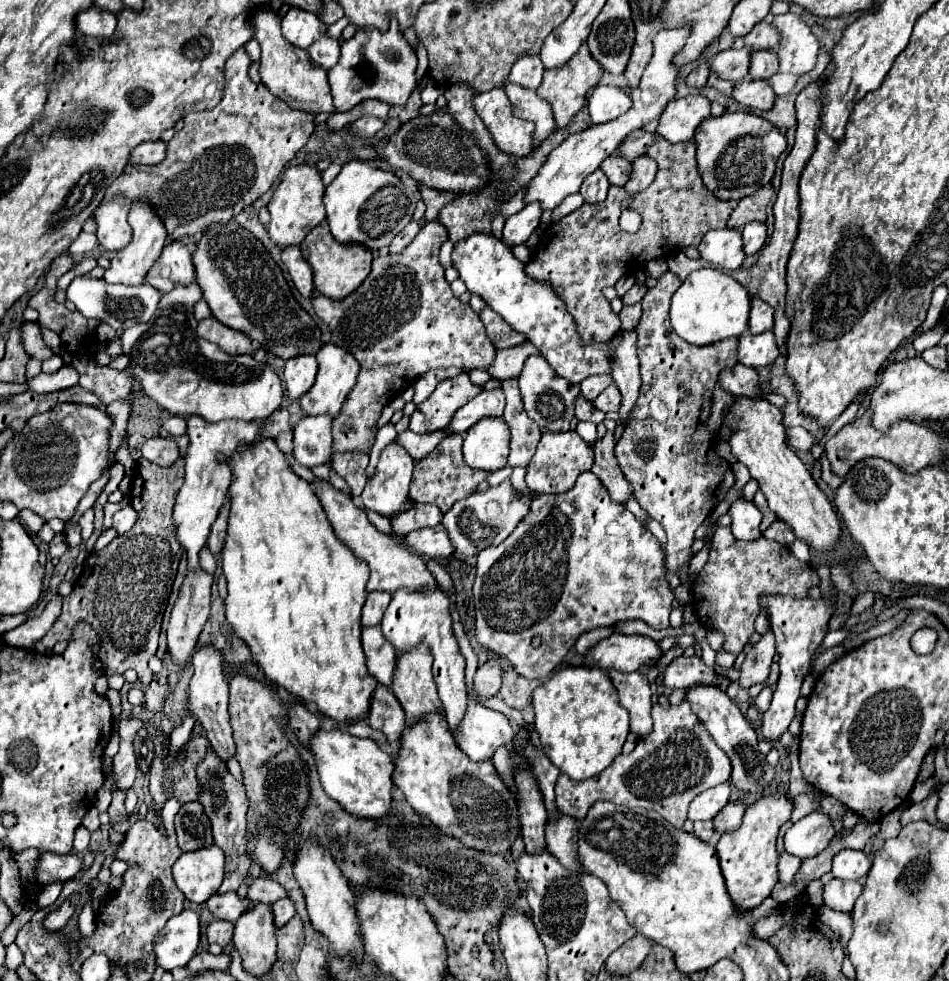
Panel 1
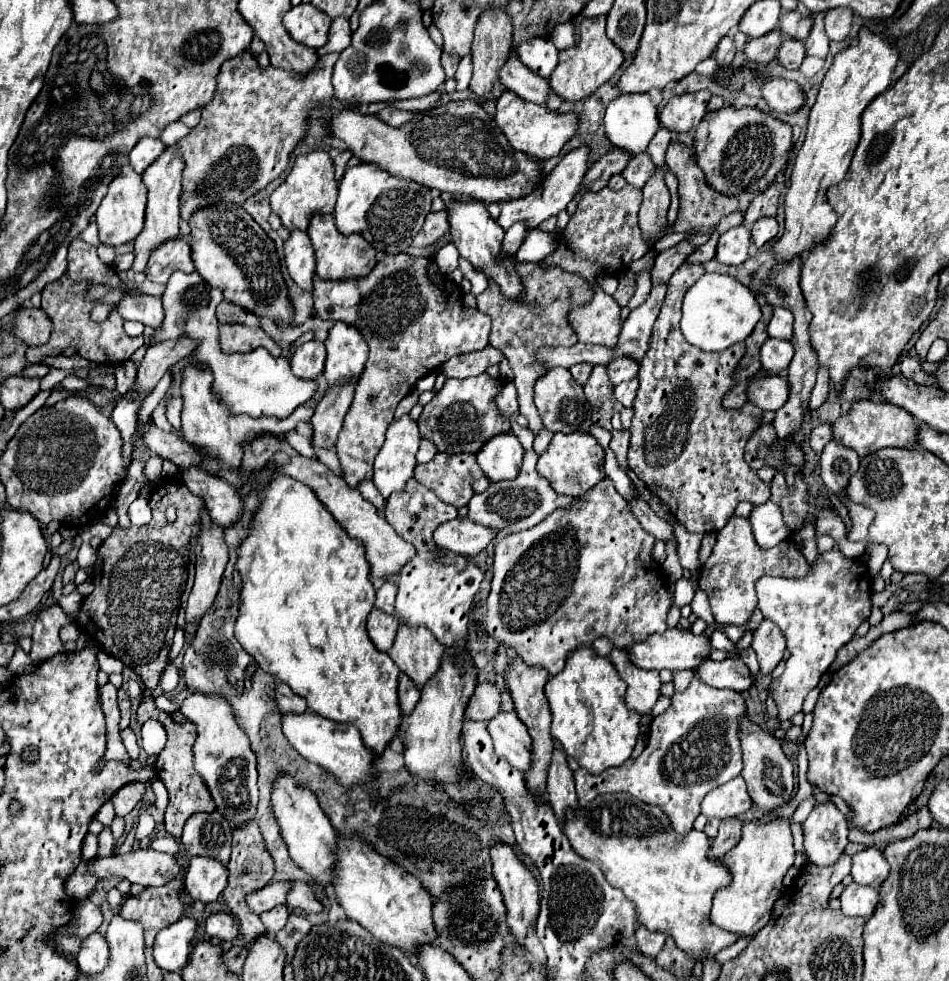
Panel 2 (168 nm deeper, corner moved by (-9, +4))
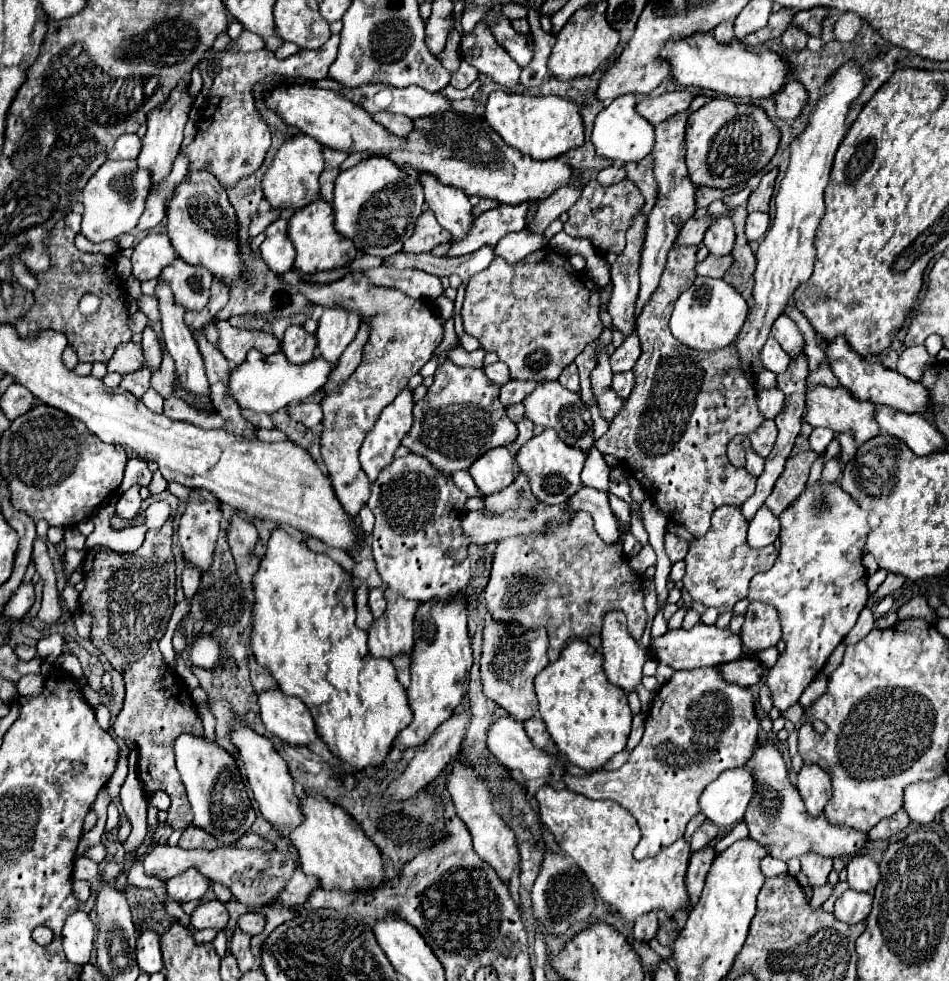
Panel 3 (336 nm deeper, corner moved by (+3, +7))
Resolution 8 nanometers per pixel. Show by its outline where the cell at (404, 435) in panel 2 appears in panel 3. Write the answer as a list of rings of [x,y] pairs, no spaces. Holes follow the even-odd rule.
[[[403,388],[397,398],[381,412],[373,430],[365,436],[359,462],[371,482],[377,480],[377,474],[393,462],[393,454],[401,444],[401,438],[411,430],[413,424],[413,390]]]

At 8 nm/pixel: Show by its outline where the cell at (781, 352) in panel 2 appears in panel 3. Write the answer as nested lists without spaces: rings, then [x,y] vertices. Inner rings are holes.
[[[769,338],[767,344],[763,346],[763,352],[761,352],[761,360],[763,360],[763,366],[775,374],[781,374],[787,370],[789,366],[789,356],[781,350],[781,346],[777,346],[777,340]]]

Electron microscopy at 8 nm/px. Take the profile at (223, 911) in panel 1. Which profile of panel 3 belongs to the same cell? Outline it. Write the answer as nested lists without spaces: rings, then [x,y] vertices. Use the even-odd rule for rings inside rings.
[[[297,868],[293,878],[287,882],[285,890],[281,892],[277,902],[283,904],[283,906],[303,906],[309,898],[309,892],[319,888],[319,884],[321,884],[319,878],[307,876],[307,874],[303,874],[301,868]]]

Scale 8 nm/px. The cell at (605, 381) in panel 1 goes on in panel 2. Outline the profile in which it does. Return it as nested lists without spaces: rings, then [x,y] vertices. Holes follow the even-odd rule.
[[[629,357],[615,359],[607,365],[607,375],[609,375],[609,381],[613,385],[619,385],[623,381],[629,381],[629,379],[637,377],[637,371],[639,371],[639,365]]]

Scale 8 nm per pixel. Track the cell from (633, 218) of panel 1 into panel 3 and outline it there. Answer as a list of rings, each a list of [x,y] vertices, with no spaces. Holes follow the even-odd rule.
[[[643,214],[633,218],[633,224],[627,232],[627,246],[611,264],[611,282],[613,294],[609,302],[609,316],[613,318],[613,326],[629,336],[635,332],[635,302],[639,294],[639,258],[645,234],[645,218]]]

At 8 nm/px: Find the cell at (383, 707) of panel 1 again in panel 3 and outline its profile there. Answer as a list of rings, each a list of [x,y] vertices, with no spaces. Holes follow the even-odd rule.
[[[393,656],[393,666],[397,668],[397,680],[407,688],[409,686],[409,664],[411,664],[411,658],[409,656]]]

